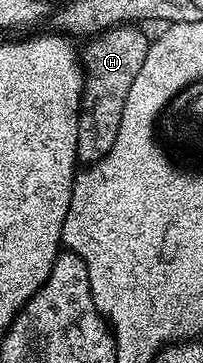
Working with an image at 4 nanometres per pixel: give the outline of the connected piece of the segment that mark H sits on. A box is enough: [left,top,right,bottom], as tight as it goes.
[77,24,151,162]

